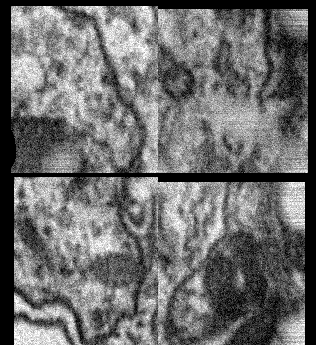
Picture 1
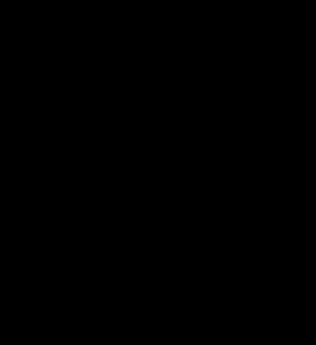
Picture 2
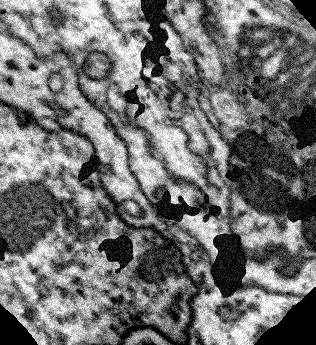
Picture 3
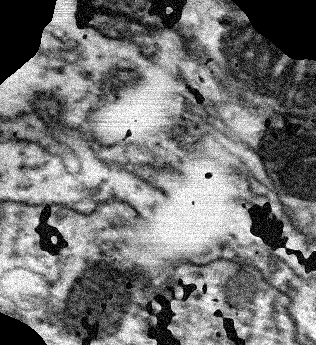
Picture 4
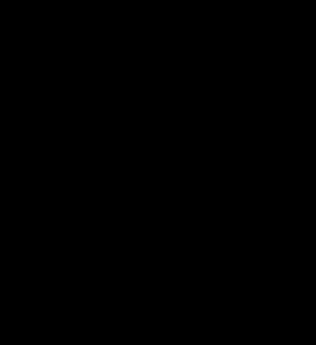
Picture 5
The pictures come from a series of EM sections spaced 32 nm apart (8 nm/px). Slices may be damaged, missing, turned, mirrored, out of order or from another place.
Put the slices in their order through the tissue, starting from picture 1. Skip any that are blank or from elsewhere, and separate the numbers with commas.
1, 3, 4

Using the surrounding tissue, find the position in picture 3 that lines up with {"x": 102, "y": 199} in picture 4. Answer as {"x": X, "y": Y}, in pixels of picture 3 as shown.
{"x": 69, "y": 124}

